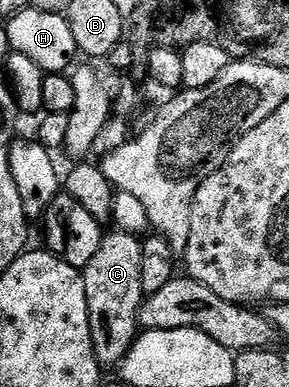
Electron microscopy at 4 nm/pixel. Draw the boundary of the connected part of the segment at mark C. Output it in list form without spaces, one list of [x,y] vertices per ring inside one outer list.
[[[111,230],[104,235],[97,254],[82,268],[85,298],[89,306],[89,326],[97,362],[104,368],[114,369],[140,335],[139,311],[145,299],[141,286],[141,250],[143,240],[138,236]]]

